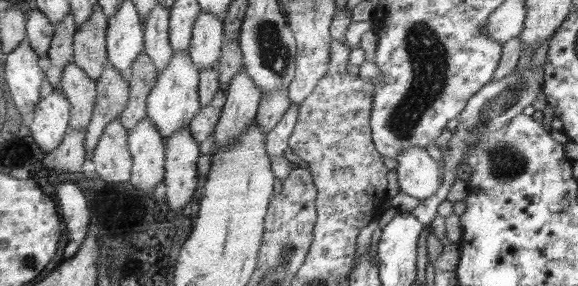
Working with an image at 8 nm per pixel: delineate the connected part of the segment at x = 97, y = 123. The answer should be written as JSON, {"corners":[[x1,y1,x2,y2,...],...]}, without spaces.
{"corners":[[113,64,105,67,101,78,97,79,97,99,93,109,93,116,86,126,85,151,91,159,97,143,103,134,107,123,113,122,125,110,129,100,129,82,126,75,117,71]]}

